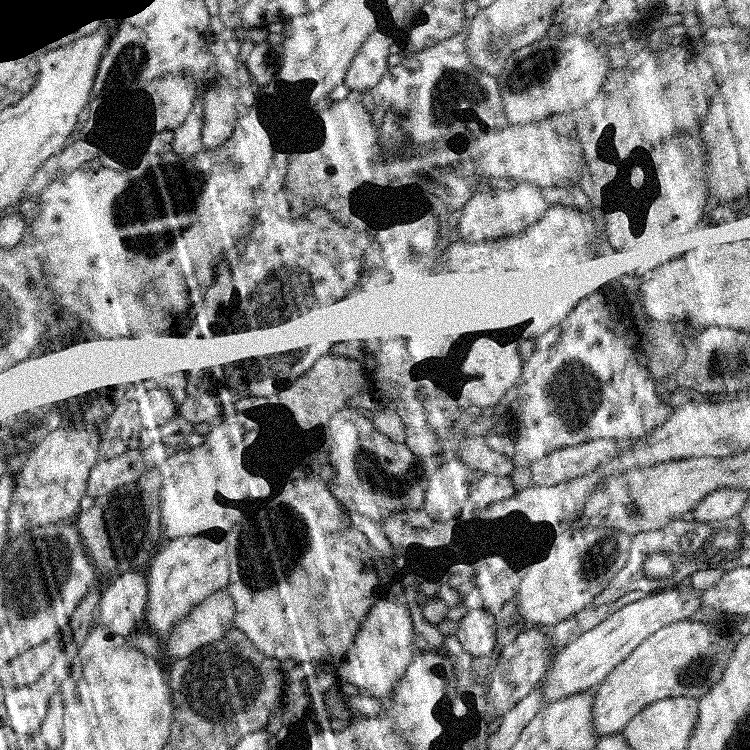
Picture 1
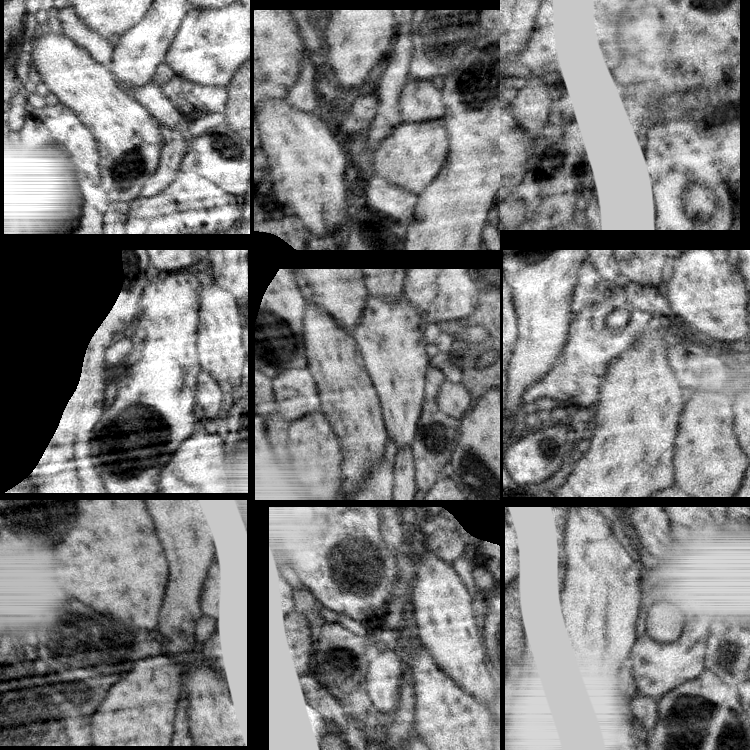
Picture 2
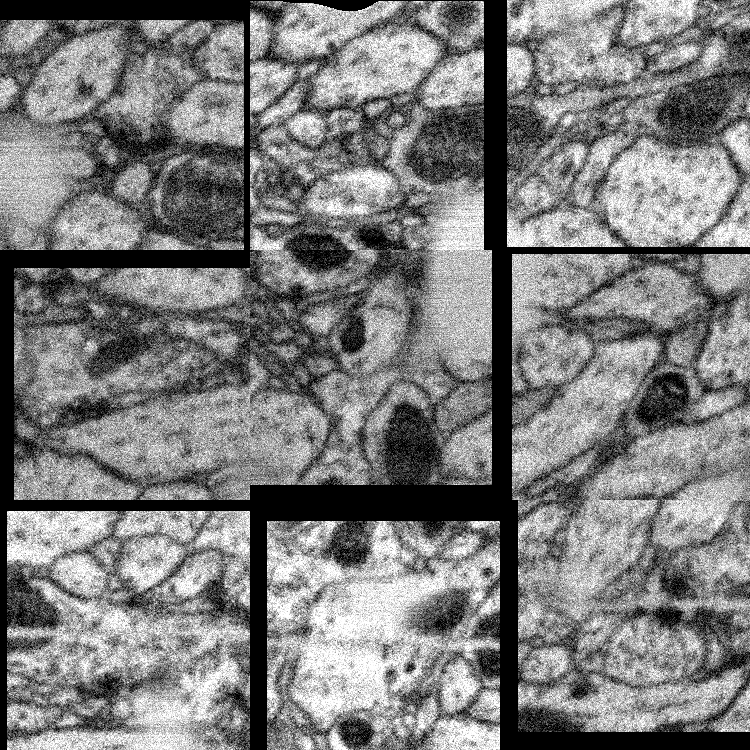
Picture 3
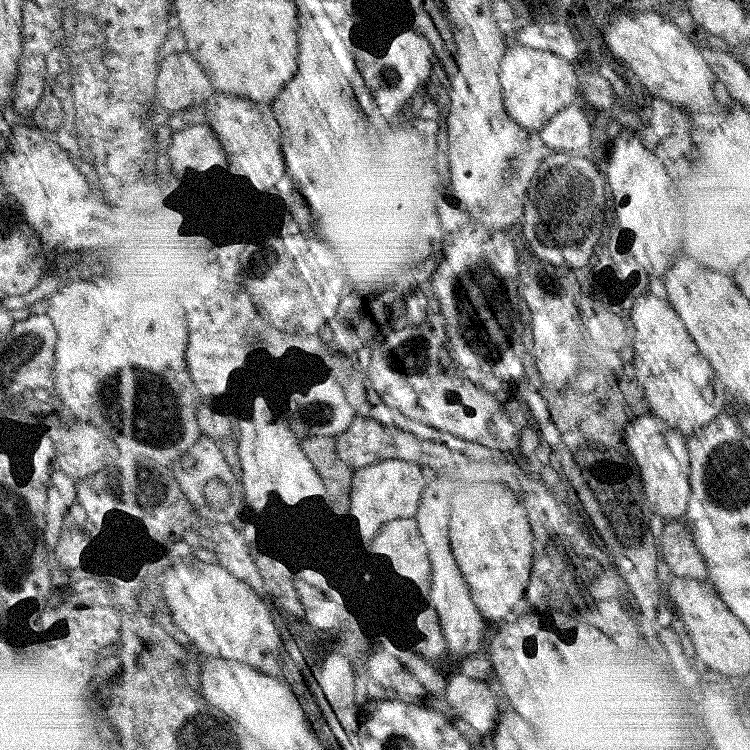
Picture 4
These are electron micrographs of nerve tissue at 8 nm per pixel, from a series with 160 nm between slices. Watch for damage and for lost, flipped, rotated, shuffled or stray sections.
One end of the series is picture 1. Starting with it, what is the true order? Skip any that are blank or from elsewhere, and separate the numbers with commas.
1, 2, 4, 3

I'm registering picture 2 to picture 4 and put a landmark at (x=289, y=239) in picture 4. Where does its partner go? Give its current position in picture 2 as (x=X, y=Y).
(x=703, y=331)

